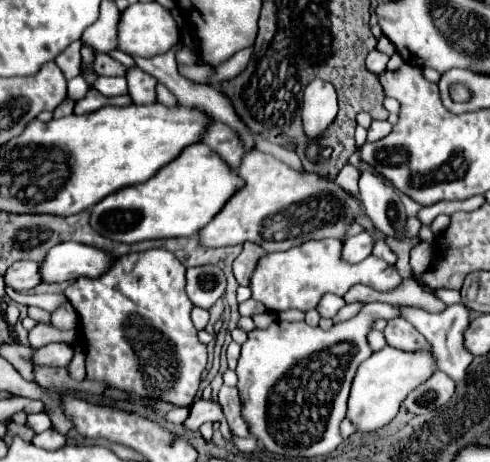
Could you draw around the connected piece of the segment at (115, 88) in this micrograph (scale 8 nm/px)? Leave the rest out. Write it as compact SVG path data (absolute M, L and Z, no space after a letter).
M98 77L92 87L96 87L102 95L108 95L108 97L128 93L124 77Z

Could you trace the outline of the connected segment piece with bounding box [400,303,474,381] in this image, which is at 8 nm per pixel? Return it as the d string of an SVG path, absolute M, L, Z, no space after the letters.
M458 303L458 305L450 305L450 307L446 307L442 313L428 313L428 311L422 311L422 309L416 309L416 307L406 307L406 305L402 305L400 307L400 315L404 317L404 319L408 319L428 341L430 341L430 345L432 345L432 351L434 351L434 355L436 355L436 369L440 369L440 371L444 371L448 377L452 377L454 381L460 381L460 379L464 379L464 375L466 375L466 369L470 367L470 363L472 363L472 355L464 349L464 345L462 345L462 335L464 335L464 331L466 331L466 327L468 327L468 323L470 323L470 319L468 319L468 309L462 305L462 303Z

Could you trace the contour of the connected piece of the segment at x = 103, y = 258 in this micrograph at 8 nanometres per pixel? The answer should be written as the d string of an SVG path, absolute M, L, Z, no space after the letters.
M68 241L48 251L38 273L42 283L64 283L78 277L98 277L102 271L108 271L110 263L112 257L108 253Z

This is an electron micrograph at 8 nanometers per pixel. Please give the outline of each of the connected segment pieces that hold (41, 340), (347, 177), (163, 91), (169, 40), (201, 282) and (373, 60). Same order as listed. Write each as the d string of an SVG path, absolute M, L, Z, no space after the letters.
M38 323L38 325L28 333L28 341L30 341L30 347L32 347L32 349L44 347L44 345L48 345L48 343L52 343L52 341L72 343L76 337L78 337L78 331L76 331L76 329L58 331L54 325L42 325L42 323Z
M347 163L340 173L337 175L335 182L344 189L347 193L354 197L359 196L359 181L360 173L351 164Z
M161 83L156 86L156 100L158 103L165 105L166 107L175 107L177 100L170 91Z
M134 3L126 11L120 13L118 21L118 49L132 57L154 57L168 51L178 43L178 25L172 19L170 11L160 3Z
M202 265L186 271L186 293L198 307L210 309L226 291L226 275L218 265Z
M372 49L366 57L366 67L372 71L372 73L382 73L386 69L386 63L388 63L388 55L378 51L378 49Z

